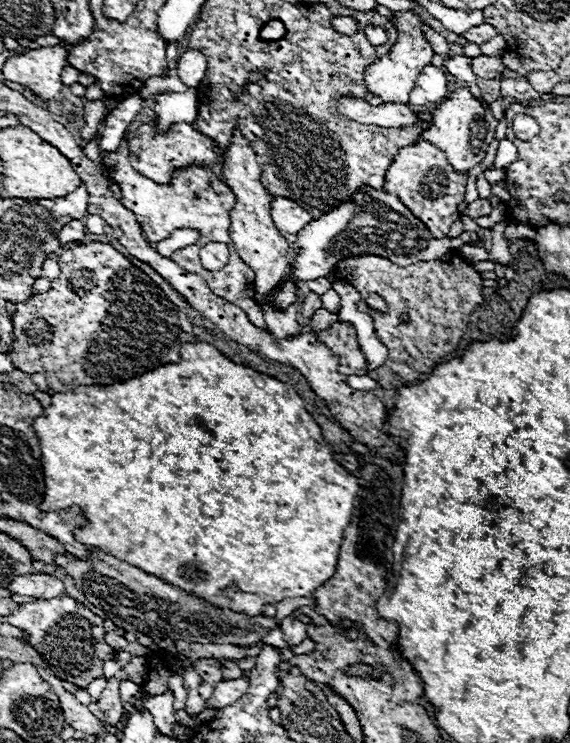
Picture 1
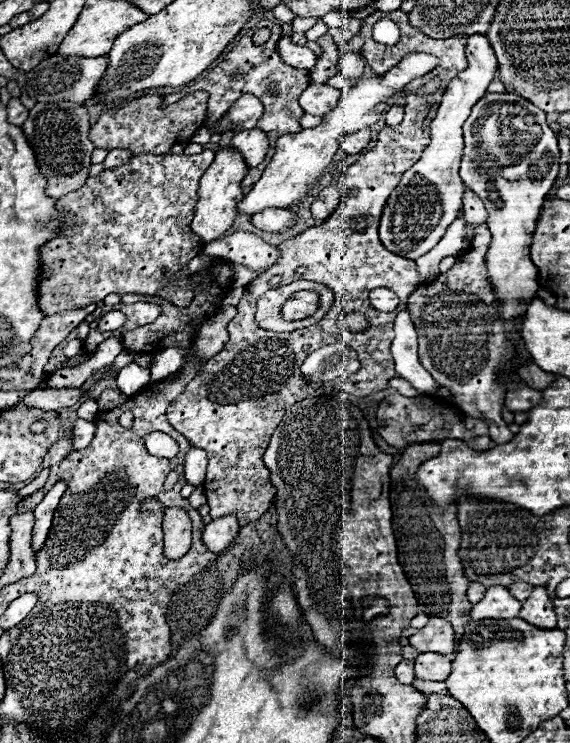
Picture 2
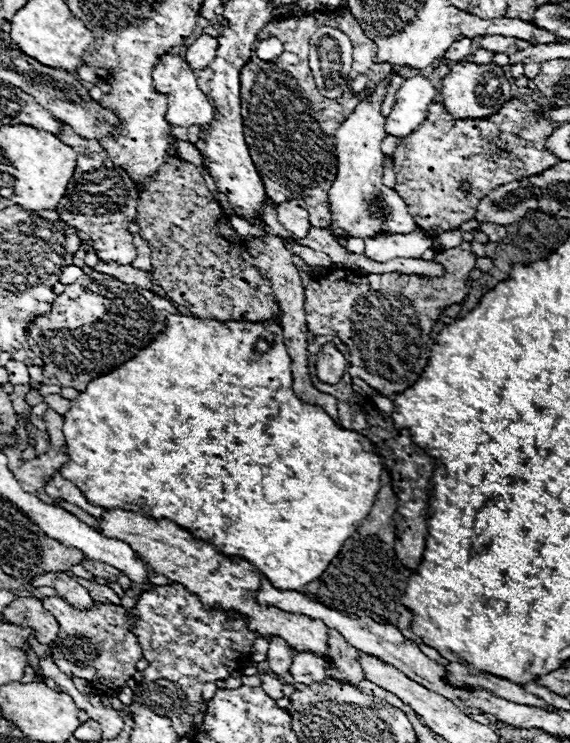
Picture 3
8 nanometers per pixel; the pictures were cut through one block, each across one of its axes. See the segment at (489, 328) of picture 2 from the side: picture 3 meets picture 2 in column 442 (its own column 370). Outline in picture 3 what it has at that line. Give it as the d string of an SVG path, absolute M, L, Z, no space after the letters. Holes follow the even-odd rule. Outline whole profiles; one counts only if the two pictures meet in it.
M462 242L456 248L440 250L434 254L434 262L444 266L442 276L418 276L418 274L358 274L354 270L330 270L316 274L306 282L306 326L314 336L332 334L340 338L348 348L348 374L362 378L378 394L394 398L396 394L410 388L428 364L430 332L438 322L440 312L446 306L462 302L470 292L470 270L476 266L476 254L470 250L470 242Z

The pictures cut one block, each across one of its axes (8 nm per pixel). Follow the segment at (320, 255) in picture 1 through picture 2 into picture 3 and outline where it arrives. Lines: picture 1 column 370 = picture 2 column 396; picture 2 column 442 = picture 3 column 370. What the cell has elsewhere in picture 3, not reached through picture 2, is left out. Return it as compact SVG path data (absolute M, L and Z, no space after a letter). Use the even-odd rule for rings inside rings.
M392 68L392 72L376 84L374 92L360 100L360 104L354 108L354 112L342 122L342 126L336 130L336 158L338 158L338 174L332 182L332 188L328 190L328 202L332 210L332 230L338 232L350 232L354 238L366 238L374 236L378 232L390 232L390 234L408 234L418 228L418 224L408 214L408 208L404 200L398 196L396 190L390 190L382 184L384 174L384 162L382 162L382 140L386 138L382 116L382 102L386 96L386 88L392 80L392 76L400 74L402 68Z

